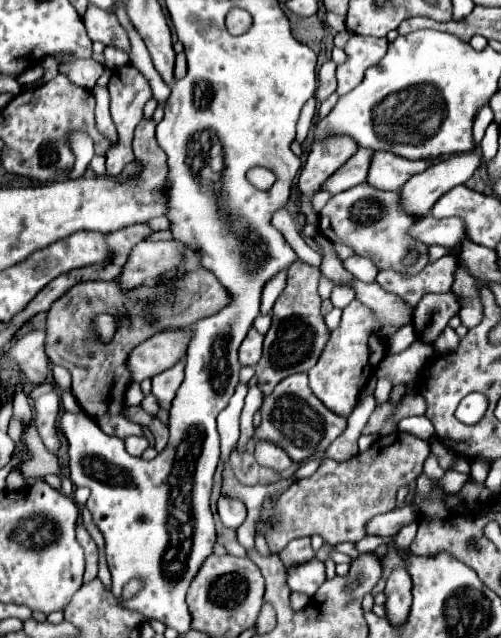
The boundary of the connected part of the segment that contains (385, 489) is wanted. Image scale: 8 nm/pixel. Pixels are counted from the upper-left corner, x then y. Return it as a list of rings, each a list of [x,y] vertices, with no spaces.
[[[395,432],[391,436],[379,436],[373,442],[373,446],[349,458],[347,462],[335,462],[331,458],[325,458],[313,476],[297,480],[275,503],[274,515],[267,521],[265,534],[271,552],[281,552],[293,538],[313,536],[313,534],[321,534],[321,538],[327,544],[357,542],[359,538],[365,536],[365,524],[373,516],[389,512],[397,506],[397,490],[417,480],[427,456],[429,456],[429,442],[407,432]]]

